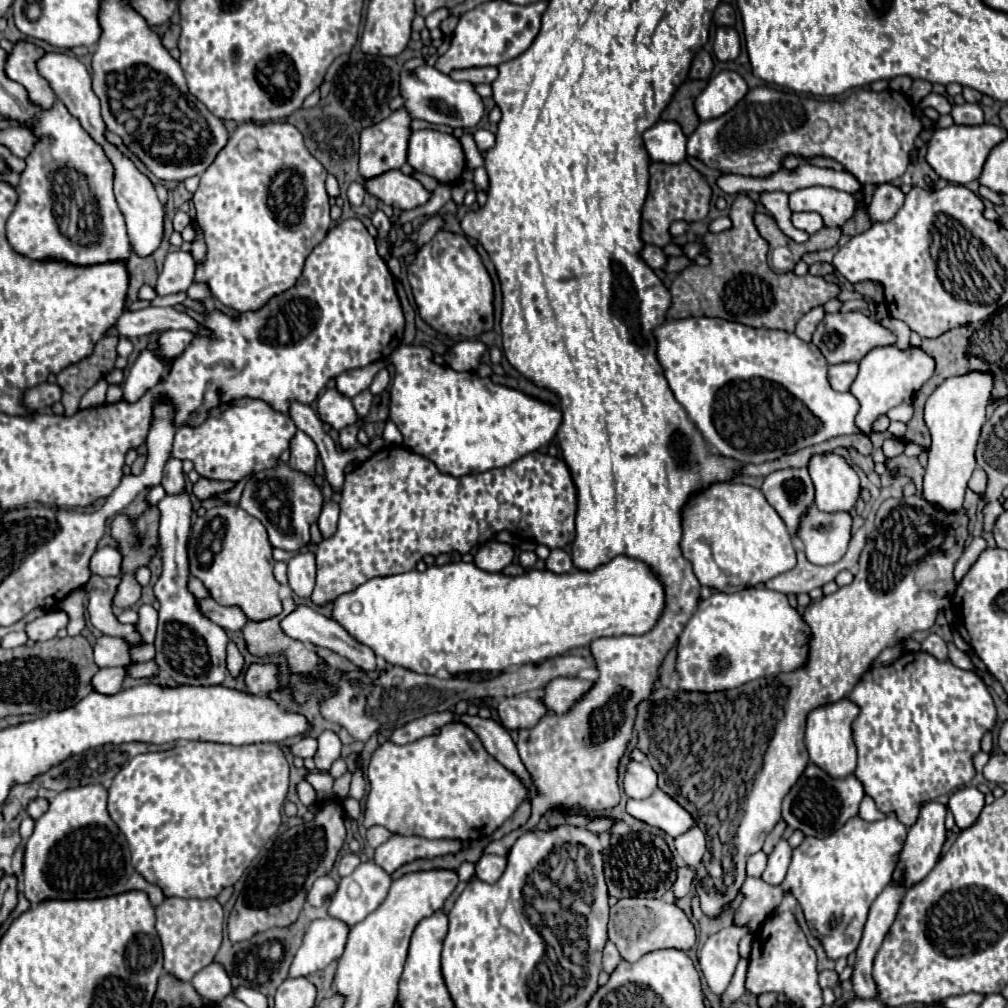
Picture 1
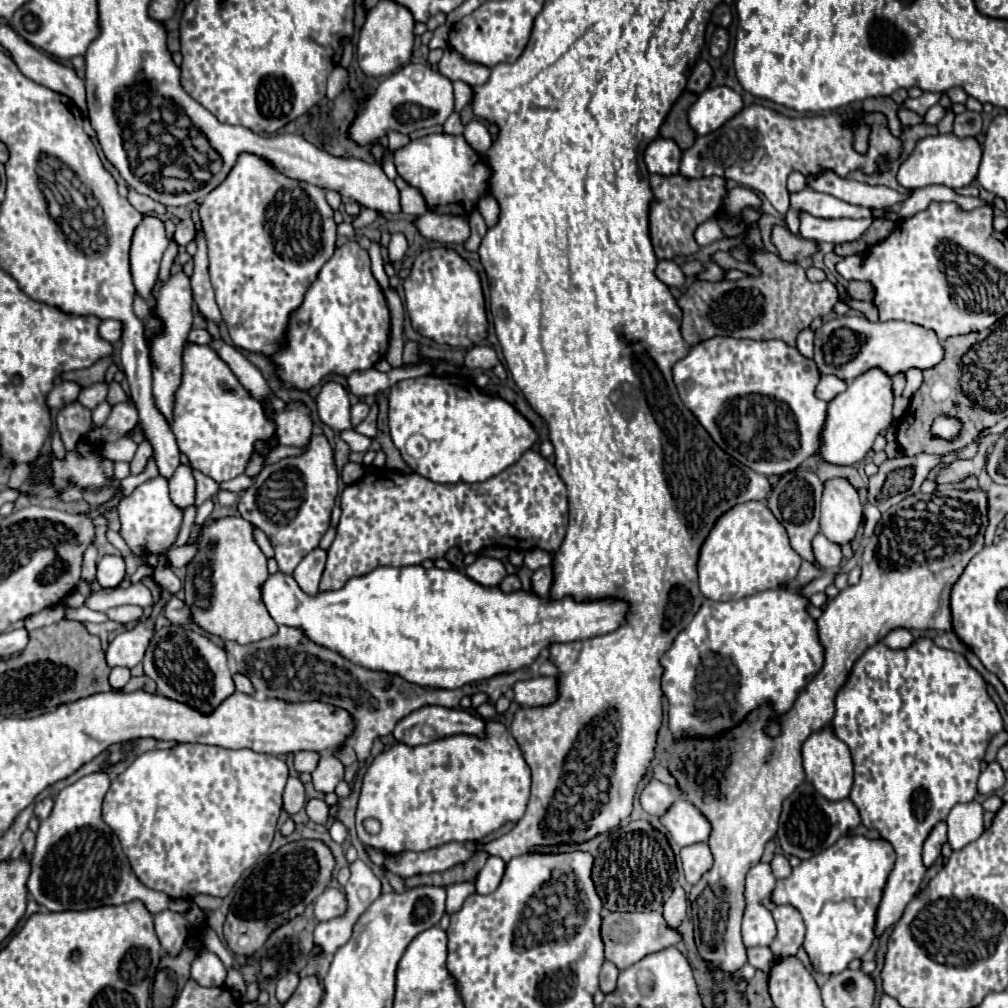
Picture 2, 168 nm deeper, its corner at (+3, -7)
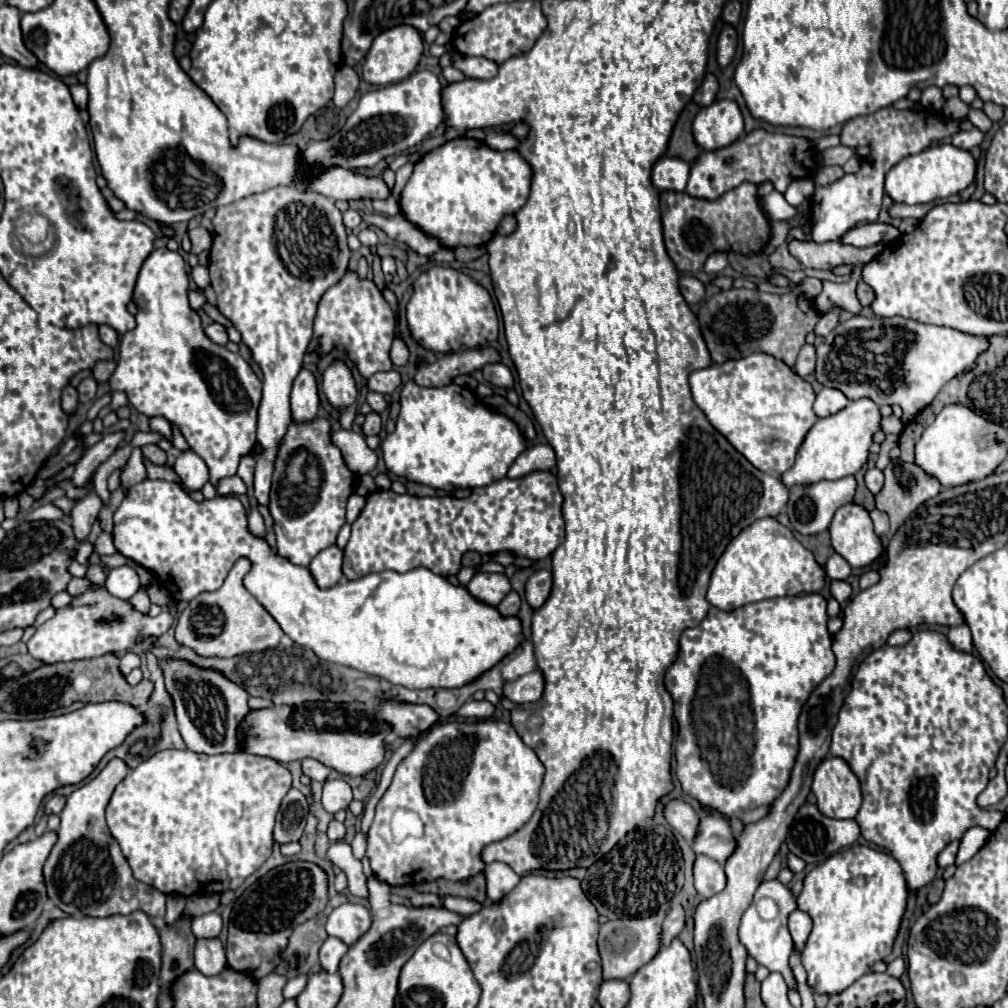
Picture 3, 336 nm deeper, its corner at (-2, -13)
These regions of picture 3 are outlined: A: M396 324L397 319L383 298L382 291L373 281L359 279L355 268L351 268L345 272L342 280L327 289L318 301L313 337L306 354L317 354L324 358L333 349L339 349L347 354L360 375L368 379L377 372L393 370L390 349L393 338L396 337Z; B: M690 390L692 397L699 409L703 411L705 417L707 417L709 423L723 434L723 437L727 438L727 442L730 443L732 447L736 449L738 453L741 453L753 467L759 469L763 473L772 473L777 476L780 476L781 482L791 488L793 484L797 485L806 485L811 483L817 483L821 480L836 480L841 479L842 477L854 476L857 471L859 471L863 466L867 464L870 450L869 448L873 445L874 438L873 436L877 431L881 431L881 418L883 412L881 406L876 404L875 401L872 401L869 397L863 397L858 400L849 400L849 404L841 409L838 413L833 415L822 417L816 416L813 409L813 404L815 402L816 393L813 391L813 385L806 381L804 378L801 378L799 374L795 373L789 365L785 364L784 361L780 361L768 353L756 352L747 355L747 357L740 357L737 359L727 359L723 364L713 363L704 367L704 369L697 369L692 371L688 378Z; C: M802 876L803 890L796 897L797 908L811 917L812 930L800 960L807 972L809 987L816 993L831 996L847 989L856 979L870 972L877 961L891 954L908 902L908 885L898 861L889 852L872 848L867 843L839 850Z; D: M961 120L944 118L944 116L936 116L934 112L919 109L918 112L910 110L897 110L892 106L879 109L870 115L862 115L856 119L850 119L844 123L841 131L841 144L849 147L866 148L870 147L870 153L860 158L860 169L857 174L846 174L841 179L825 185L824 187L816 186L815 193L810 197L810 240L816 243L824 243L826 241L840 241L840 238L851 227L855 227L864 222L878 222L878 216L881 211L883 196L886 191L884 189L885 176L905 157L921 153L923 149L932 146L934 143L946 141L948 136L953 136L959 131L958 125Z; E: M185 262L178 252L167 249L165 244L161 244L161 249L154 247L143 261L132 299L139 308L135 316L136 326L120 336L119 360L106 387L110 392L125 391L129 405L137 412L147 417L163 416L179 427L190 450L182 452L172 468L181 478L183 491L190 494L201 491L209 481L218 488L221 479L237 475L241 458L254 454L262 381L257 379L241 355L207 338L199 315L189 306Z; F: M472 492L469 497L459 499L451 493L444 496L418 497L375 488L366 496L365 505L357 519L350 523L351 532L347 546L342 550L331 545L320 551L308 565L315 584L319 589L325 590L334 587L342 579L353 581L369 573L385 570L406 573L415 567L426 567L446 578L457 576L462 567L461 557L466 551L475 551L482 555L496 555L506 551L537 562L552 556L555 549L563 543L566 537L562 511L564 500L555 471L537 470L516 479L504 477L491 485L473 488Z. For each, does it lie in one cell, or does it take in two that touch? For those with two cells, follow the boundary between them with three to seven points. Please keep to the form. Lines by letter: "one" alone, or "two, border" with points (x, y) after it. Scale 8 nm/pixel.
A: one
B: two, border (819, 417), (803, 437), (802, 443), (796, 452), (794, 462), (780, 476)
C: one
D: one
E: two, border (190, 450), (204, 462), (209, 480)
F: two, border (343, 550), (341, 571), (344, 578)

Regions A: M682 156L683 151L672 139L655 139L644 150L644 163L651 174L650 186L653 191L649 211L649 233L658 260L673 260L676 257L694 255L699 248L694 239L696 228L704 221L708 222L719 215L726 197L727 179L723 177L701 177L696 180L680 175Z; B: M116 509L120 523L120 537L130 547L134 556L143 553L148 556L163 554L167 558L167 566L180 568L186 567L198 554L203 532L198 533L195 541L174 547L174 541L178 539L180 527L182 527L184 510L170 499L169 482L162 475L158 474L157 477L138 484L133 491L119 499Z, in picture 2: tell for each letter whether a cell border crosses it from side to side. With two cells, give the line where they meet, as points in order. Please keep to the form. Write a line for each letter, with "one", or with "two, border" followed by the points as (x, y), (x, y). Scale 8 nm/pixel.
A: two, border (651, 174), (657, 173), (665, 176), (678, 174)
B: one

